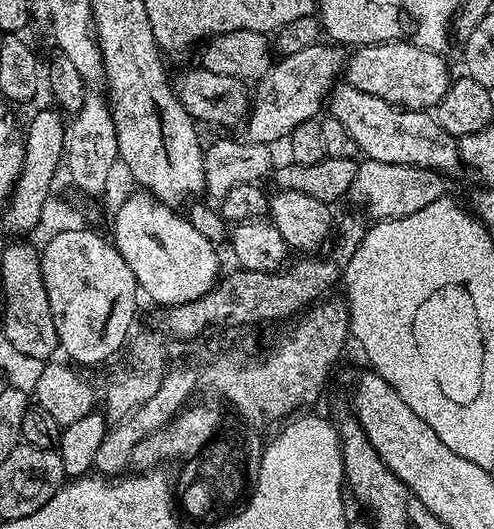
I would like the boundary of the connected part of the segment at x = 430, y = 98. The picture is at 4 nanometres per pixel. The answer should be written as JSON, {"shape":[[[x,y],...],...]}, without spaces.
{"shape":[[[380,42],[376,46],[361,46],[351,51],[346,62],[347,85],[358,88],[370,96],[378,96],[392,106],[402,106],[406,110],[431,111],[446,96],[450,85],[448,66],[441,55],[434,50],[418,48],[409,42]]]}

